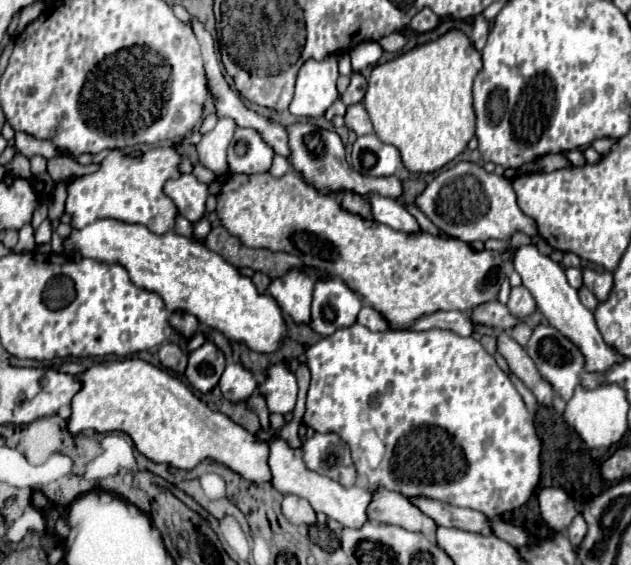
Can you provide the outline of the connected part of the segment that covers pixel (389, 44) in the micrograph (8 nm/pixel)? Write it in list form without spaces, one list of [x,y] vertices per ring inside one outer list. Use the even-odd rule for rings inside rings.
[[[392,33],[392,35],[384,37],[384,39],[380,39],[378,43],[384,47],[384,51],[392,51],[394,53],[394,51],[400,51],[406,45],[406,37],[402,33]]]

